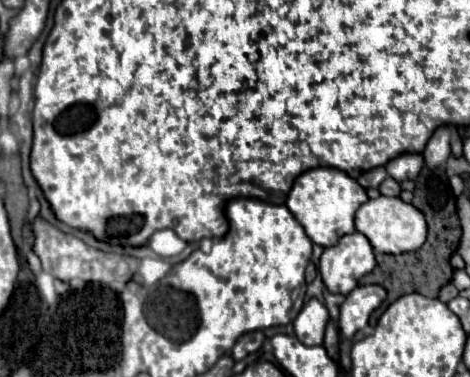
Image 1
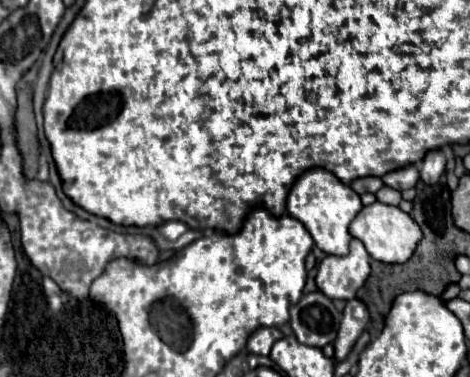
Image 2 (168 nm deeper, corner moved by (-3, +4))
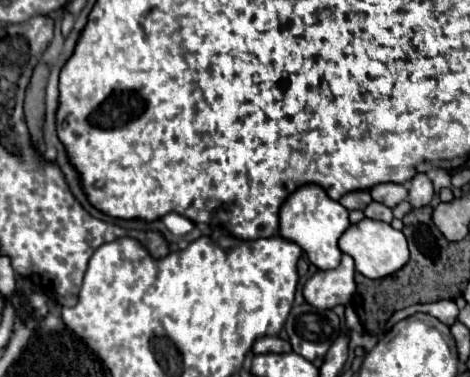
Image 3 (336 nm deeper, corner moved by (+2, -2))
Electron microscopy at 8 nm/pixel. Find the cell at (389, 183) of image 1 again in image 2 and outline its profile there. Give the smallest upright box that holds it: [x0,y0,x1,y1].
[376,187,402,205]

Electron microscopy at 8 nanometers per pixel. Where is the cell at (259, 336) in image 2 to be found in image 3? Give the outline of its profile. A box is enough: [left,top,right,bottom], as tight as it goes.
[253,337,291,353]

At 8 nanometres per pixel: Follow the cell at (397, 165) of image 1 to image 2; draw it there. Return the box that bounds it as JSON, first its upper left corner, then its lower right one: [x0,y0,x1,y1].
[382,165,418,191]

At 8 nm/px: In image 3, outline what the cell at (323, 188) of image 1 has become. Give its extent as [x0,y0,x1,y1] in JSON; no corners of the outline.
[279,185,351,269]

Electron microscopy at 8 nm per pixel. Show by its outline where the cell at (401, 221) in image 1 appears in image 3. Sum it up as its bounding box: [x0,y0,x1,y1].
[339,219,409,279]

